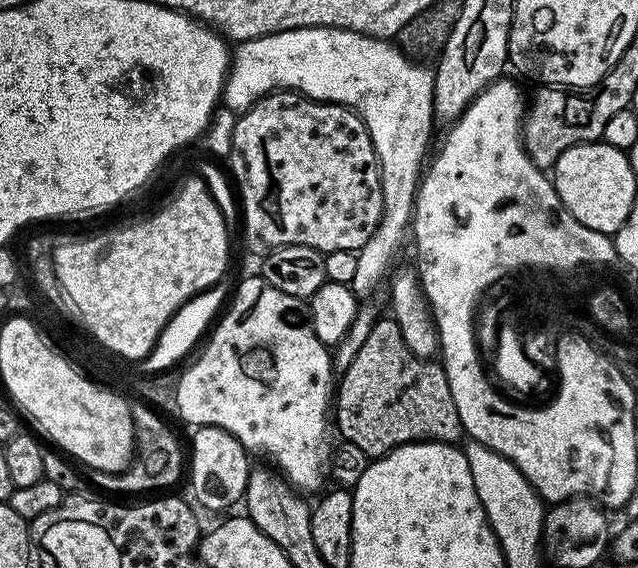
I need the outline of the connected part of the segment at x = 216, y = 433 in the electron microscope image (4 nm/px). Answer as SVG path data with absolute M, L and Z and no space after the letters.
M221 425L217 426L199 426L193 431L194 439L188 442L188 478L190 474L190 486L194 489L194 494L198 497L197 505L203 506L206 510L226 510L229 506L234 506L243 501L248 484L248 476L252 469L252 463L249 462L248 452L228 432L222 430Z

